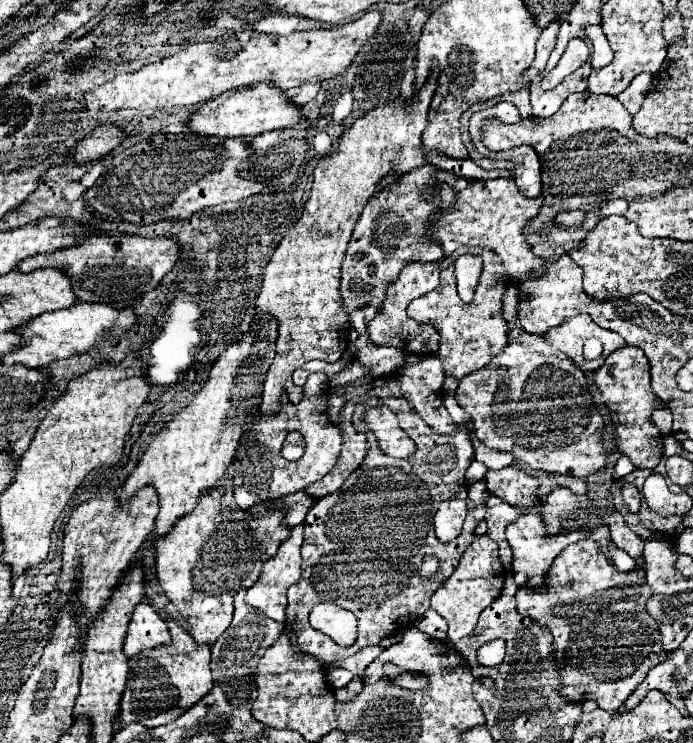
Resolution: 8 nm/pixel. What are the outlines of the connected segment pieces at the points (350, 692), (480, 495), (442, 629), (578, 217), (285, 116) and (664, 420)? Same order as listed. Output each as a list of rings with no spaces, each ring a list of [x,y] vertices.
[[[358,675],[358,677],[354,677],[346,687],[336,689],[336,699],[342,701],[342,703],[352,701],[352,699],[360,693],[360,689],[362,689],[362,679],[364,679],[364,675]]]
[[[484,481],[472,483],[472,485],[470,485],[470,489],[468,489],[468,497],[470,497],[470,501],[474,501],[474,503],[484,503],[484,499],[488,497],[486,483],[484,483]]]
[[[428,609],[428,613],[424,613],[416,623],[414,623],[422,633],[430,635],[430,637],[436,637],[436,639],[446,639],[446,629],[448,625],[444,623],[444,619],[434,611],[434,609]]]
[[[562,211],[562,213],[556,217],[558,223],[570,225],[570,227],[572,227],[572,225],[580,225],[582,219],[584,219],[584,213],[582,213],[582,211]]]
[[[254,83],[252,87],[238,87],[226,91],[216,99],[210,99],[194,109],[188,119],[190,131],[200,135],[216,135],[216,137],[250,137],[266,131],[286,129],[302,119],[302,107],[292,103],[288,95],[278,89],[274,83]]]
[[[660,405],[656,411],[654,411],[654,423],[660,427],[660,433],[662,435],[670,435],[670,429],[672,429],[672,413],[668,411],[668,407]]]

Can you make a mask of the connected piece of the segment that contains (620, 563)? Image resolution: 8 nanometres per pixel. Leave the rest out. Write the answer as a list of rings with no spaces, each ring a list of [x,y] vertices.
[[[608,543],[608,551],[610,551],[610,559],[620,571],[632,571],[636,567],[636,561],[630,555],[624,555],[624,551],[616,551],[616,547],[612,547],[610,543]]]

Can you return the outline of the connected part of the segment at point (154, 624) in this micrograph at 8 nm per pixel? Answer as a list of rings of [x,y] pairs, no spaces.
[[[140,603],[132,615],[132,623],[128,627],[128,639],[124,641],[124,653],[128,657],[146,651],[156,649],[172,643],[170,631],[166,621],[154,611],[150,603]]]

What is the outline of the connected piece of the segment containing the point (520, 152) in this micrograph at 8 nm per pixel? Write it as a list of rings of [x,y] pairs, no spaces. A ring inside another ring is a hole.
[[[522,145],[522,147],[516,147],[516,149],[502,151],[502,153],[492,153],[492,151],[486,151],[482,147],[480,153],[484,157],[490,157],[490,159],[508,159],[508,161],[512,161],[514,163],[512,173],[514,173],[515,183],[522,189],[524,195],[536,197],[536,195],[542,193],[542,167],[540,167],[538,153],[532,147]]]

